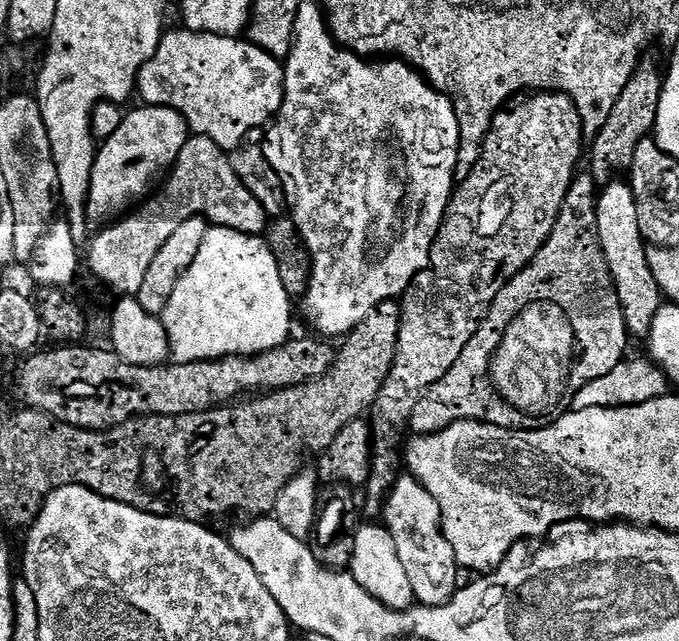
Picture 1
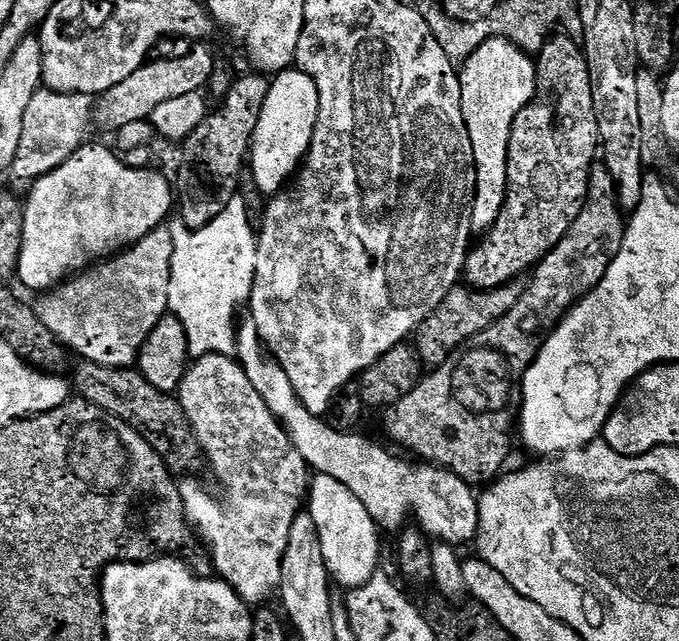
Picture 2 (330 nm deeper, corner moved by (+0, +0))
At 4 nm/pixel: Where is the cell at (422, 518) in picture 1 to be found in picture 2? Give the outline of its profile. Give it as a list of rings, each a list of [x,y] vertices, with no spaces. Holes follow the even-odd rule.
[[[251,318],[239,325],[235,359],[244,367],[246,378],[254,382],[254,390],[258,390],[272,415],[283,425],[292,445],[298,454],[302,454],[309,469],[342,482],[342,486],[346,486],[346,490],[350,490],[350,494],[366,506],[370,518],[374,518],[385,533],[399,533],[409,523],[408,515],[413,512],[416,515],[415,523],[433,541],[453,546],[461,546],[467,540],[468,543],[475,541],[480,521],[480,501],[473,485],[428,462],[407,464],[391,456],[382,445],[352,432],[338,432],[331,423],[305,410],[296,397],[296,391],[290,386],[290,380],[266,351]]]

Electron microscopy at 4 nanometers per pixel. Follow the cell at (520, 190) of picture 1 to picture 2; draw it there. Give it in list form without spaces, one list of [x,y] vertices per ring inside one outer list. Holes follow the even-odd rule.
[[[557,31],[549,36],[536,60],[536,96],[512,123],[506,149],[504,205],[494,226],[483,233],[481,240],[484,241],[468,253],[462,273],[467,287],[487,290],[519,281],[523,272],[531,273],[544,256],[562,242],[588,197],[588,176],[592,173],[592,165],[597,163],[599,148],[598,118],[594,114],[588,60],[577,37]]]

